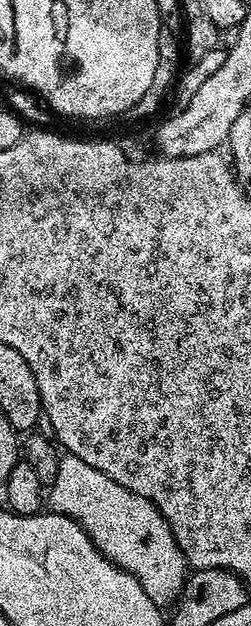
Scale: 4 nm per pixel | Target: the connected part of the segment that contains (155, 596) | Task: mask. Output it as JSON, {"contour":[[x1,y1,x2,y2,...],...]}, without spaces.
{"contour":[[63,453,59,457,57,477,49,486,49,507,54,514,64,515,77,521,81,525,81,529,85,529,85,533,89,533,93,545,97,545,97,549,104,557,135,577,141,585,141,589,145,589,145,593,149,593,149,597,154,603,171,605,178,599,179,592,183,590,187,581,189,564,173,537,167,518,159,512,157,505,153,505,153,501,125,489,125,485,117,485,117,481,113,481,113,477,101,473,101,469,93,469,93,465,85,465,85,461,81,461,81,457]]}

